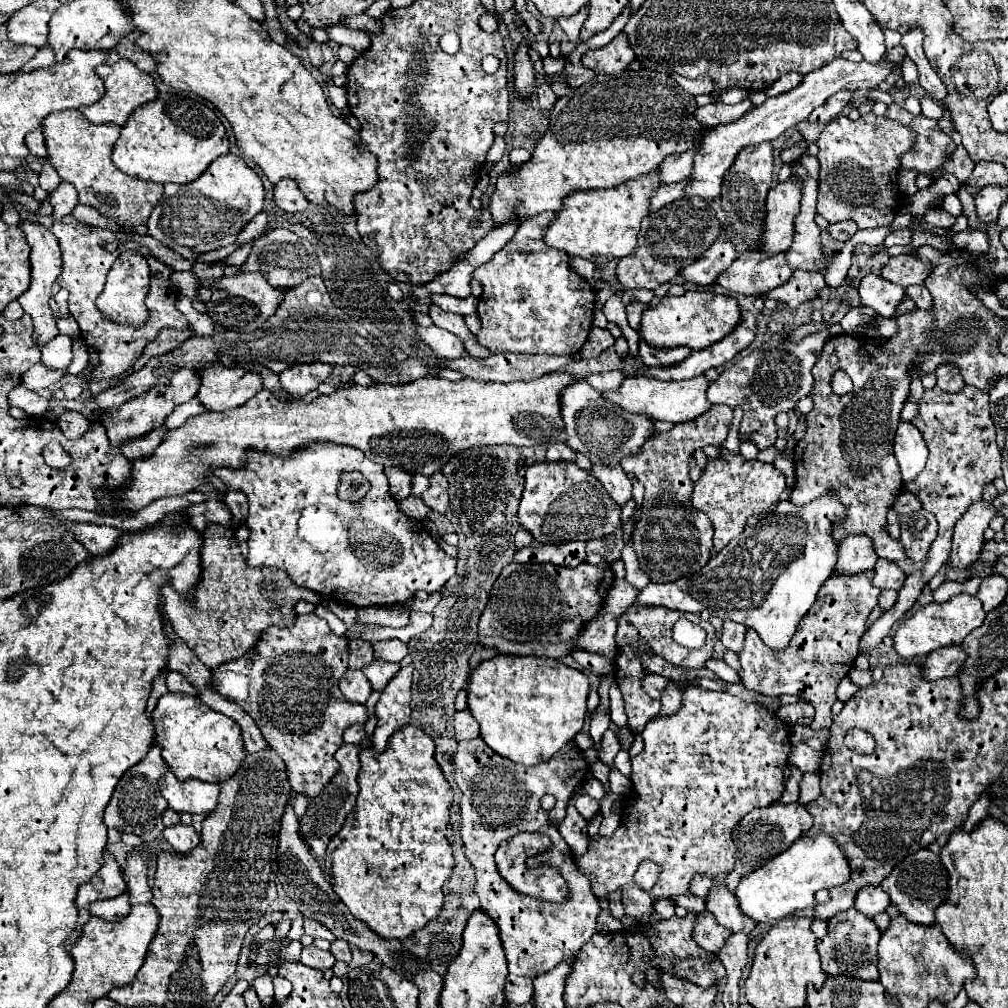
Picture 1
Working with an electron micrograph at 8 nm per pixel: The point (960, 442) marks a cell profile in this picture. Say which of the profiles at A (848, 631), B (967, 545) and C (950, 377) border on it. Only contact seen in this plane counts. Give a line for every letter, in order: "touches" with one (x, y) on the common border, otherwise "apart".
A: touches (862, 637)
B: touches (954, 527)
C: touches (949, 392)

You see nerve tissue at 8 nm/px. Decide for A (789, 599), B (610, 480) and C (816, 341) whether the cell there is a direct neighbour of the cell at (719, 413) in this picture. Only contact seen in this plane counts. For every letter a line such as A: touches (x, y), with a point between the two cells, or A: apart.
A: touches (683, 576)
B: touches (622, 469)
C: touches (723, 404)

